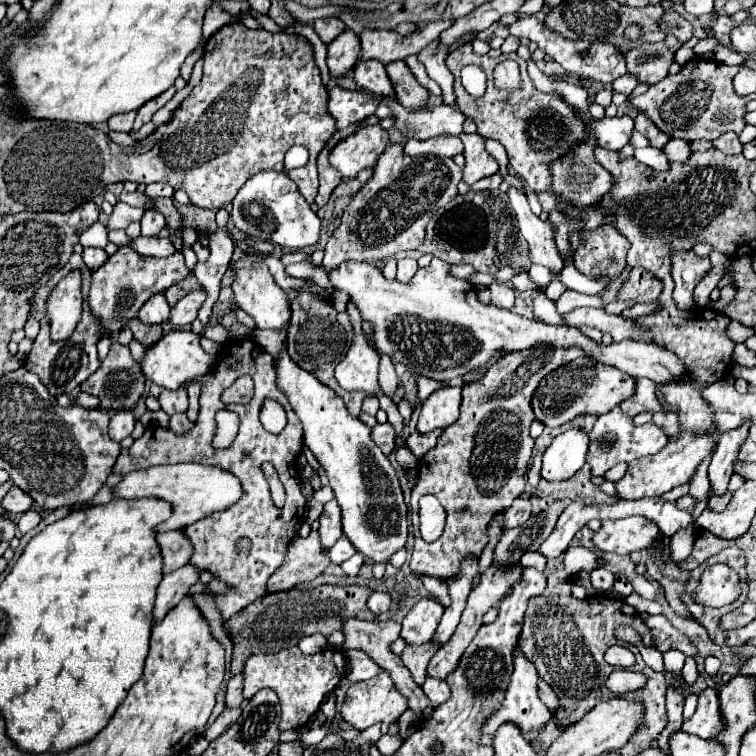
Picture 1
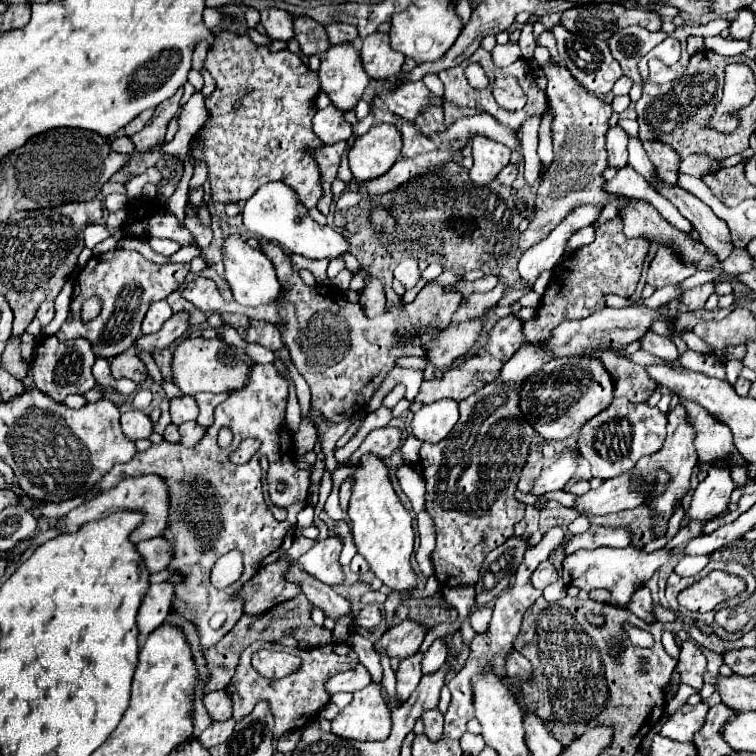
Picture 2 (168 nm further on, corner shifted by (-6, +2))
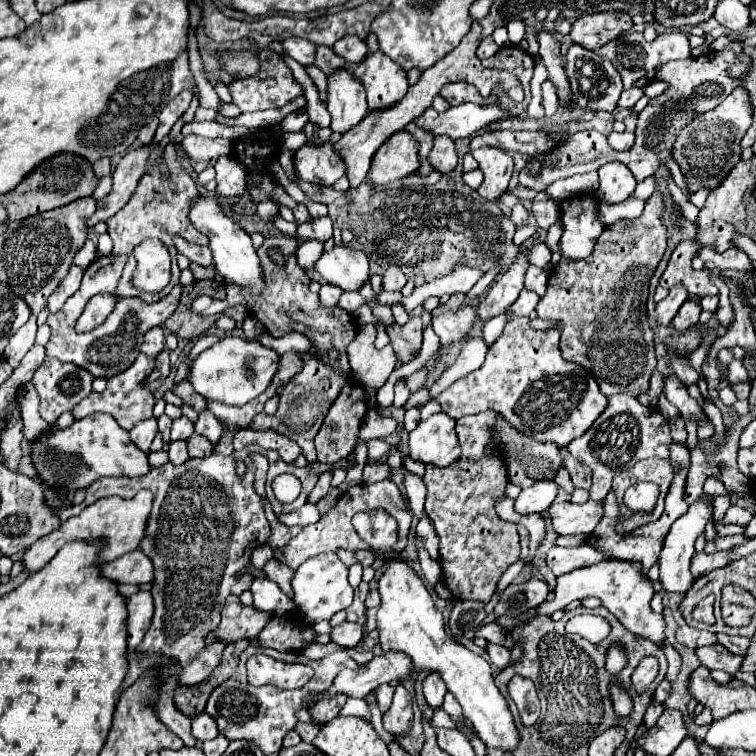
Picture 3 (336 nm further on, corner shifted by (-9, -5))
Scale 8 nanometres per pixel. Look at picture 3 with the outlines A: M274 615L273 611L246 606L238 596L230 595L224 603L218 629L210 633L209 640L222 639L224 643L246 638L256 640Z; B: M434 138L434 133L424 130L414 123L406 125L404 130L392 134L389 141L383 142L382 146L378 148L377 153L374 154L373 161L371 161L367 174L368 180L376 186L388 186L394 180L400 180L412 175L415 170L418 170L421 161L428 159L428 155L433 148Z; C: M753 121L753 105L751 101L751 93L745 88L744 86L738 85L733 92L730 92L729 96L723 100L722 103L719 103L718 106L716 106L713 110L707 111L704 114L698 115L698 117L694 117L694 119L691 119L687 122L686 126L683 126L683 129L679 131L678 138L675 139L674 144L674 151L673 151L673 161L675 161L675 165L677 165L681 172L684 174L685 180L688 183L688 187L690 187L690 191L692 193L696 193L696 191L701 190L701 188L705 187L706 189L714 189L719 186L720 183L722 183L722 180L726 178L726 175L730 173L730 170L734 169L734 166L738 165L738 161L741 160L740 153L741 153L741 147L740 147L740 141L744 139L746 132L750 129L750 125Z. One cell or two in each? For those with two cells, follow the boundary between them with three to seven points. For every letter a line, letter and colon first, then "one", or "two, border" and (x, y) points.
A: one
B: two, border (404, 129), (418, 144), (417, 153), (421, 160)
C: one

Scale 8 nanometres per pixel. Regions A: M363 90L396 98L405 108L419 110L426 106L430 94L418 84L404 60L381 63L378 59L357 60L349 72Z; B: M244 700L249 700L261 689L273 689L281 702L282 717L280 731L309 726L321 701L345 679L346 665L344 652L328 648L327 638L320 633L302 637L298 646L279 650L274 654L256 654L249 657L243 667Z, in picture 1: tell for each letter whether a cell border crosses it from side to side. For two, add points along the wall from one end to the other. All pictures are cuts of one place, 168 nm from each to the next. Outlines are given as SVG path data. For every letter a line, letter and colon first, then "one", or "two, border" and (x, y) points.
A: two, border (384, 64), (386, 75), (393, 89), (393, 96)
B: two, border (298, 646), (305, 653), (318, 652), (327, 648)

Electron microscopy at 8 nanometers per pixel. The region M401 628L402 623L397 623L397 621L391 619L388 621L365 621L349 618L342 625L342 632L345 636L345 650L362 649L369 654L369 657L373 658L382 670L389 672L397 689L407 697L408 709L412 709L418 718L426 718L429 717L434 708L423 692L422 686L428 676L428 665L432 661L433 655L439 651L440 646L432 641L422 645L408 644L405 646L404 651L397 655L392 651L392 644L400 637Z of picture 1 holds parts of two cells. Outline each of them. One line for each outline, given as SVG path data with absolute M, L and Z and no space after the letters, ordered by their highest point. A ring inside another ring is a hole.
M349 618L342 625L342 632L345 636L345 650L346 649L362 649L369 657L373 658L375 662L381 667L382 670L388 671L392 681L395 682L397 689L400 693L407 697L408 709L412 709L418 718L429 717L433 711L433 705L429 702L429 698L423 692L422 686L417 685L414 681L412 673L409 672L407 666L404 665L400 655L392 651L392 644L400 637L402 623L397 621L365 621L356 618Z
M432 641L423 643L422 645L405 646L400 657L409 672L412 673L414 681L417 685L423 686L428 676L428 665L432 661L433 655L439 651L440 646Z

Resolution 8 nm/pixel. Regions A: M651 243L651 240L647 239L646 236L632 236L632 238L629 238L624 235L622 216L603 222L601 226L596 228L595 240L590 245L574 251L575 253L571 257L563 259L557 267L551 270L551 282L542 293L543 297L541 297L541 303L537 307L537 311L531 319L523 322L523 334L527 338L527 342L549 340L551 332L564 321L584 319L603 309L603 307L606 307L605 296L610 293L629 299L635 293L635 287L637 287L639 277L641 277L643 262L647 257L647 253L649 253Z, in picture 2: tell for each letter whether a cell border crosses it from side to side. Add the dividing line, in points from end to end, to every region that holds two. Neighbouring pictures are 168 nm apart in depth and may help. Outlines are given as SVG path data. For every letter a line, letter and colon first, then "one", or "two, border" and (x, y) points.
A: one

